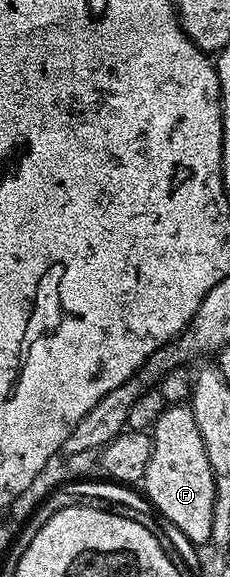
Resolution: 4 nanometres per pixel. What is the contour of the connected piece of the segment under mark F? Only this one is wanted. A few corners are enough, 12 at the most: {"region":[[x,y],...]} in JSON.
{"region":[[189,404],[152,428],[144,496],[202,547],[214,479]]}

